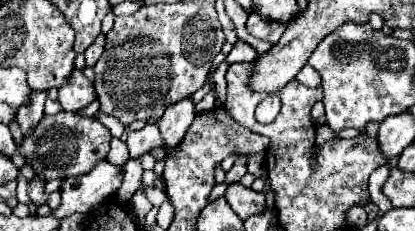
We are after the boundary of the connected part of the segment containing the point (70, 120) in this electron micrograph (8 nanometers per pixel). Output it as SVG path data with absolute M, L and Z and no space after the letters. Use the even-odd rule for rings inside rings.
M60 111L54 117L44 117L40 121L40 125L36 127L36 131L30 137L24 137L22 143L22 153L26 155L26 163L34 167L36 173L46 175L46 179L66 179L66 177L74 177L74 175L84 175L88 173L98 161L104 161L108 151L110 151L110 131L94 117L80 117L76 113L66 113Z

